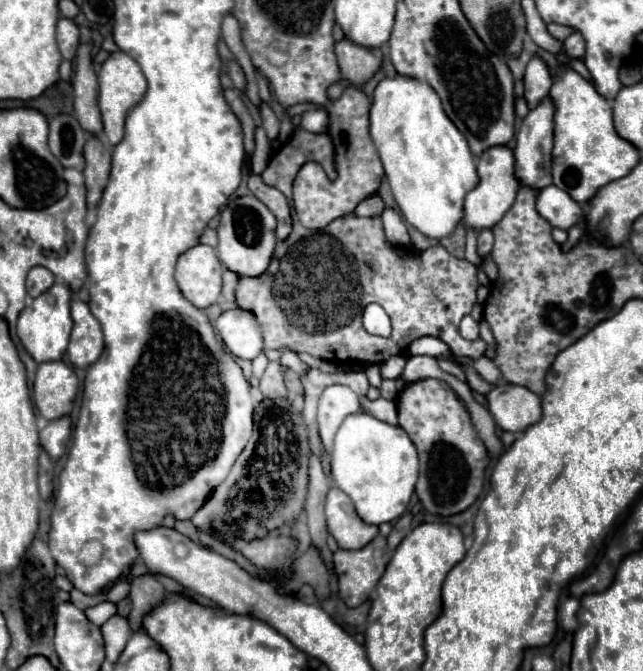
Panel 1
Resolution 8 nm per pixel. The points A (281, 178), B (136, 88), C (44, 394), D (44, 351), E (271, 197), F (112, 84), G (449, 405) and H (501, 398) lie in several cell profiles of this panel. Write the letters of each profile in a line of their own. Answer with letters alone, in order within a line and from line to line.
A
B F
C
D
E
G
H

